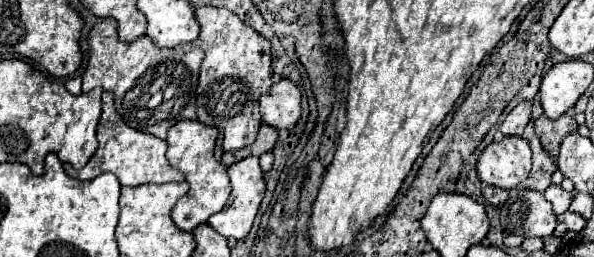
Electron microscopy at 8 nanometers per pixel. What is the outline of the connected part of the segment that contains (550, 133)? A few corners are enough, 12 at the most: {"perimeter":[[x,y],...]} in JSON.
{"perimeter":[[570,114],[534,120],[546,154],[556,158],[564,136],[578,132]]}

